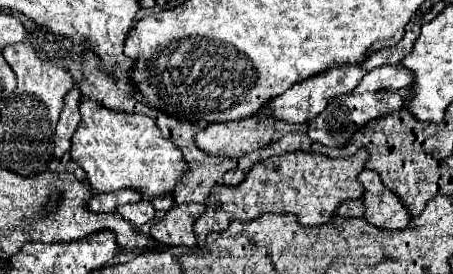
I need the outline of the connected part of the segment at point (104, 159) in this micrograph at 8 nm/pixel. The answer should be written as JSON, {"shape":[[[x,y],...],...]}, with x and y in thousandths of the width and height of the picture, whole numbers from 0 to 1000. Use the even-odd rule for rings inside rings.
{"shape":[[[188,354],[179,361],[179,449],[157,500],[157,573],[192,631],[192,661],[214,704],[302,690],[329,734],[377,712],[417,609],[400,551],[355,500],[338,434],[241,405]]]}

